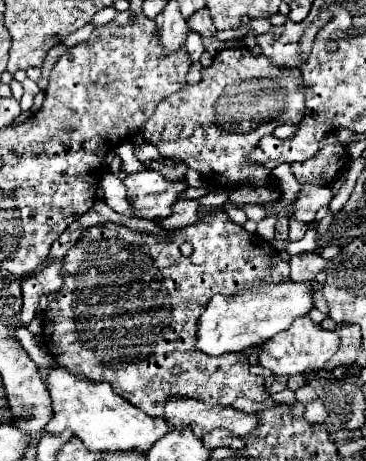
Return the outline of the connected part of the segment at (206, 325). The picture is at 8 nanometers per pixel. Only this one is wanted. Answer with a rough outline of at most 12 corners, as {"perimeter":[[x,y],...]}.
{"perimeter":[[309,283],[215,295],[195,349],[239,353],[313,309]]}

